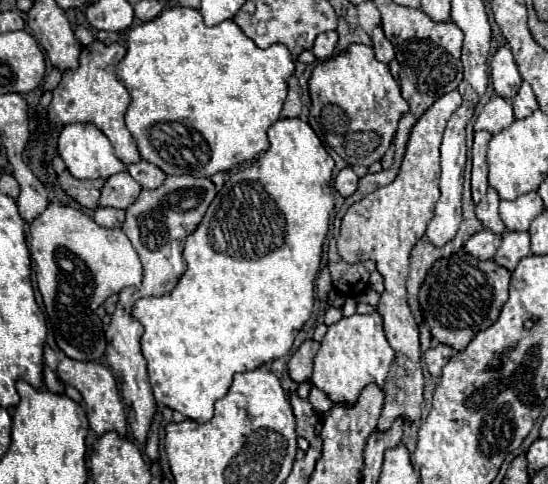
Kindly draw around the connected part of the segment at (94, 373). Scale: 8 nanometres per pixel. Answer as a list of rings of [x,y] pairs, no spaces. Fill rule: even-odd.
[[[62,358],[60,364],[58,364],[58,370],[56,370],[56,376],[68,384],[68,386],[74,386],[82,398],[84,398],[84,404],[86,404],[86,416],[88,416],[88,422],[90,422],[90,428],[102,436],[104,432],[118,432],[122,438],[126,436],[126,412],[124,412],[124,406],[120,402],[120,393],[118,390],[117,382],[112,372],[98,364],[98,362],[78,362],[78,360],[72,360],[72,358]]]

